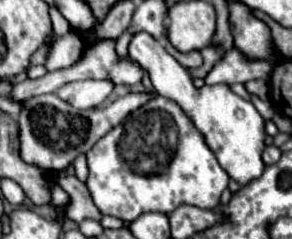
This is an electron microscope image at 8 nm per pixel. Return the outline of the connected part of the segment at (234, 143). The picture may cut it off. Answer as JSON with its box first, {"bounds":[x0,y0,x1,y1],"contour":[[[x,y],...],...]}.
{"bounds":[130,33,264,185],"contour":[[[136,33],[130,41],[130,57],[138,61],[150,75],[150,81],[154,89],[172,101],[176,101],[182,111],[194,121],[194,127],[202,133],[206,145],[210,145],[212,153],[218,157],[218,163],[222,169],[240,185],[250,183],[252,179],[260,177],[264,171],[262,163],[262,149],[264,149],[264,119],[256,111],[256,107],[236,95],[226,83],[218,85],[204,85],[204,87],[194,87],[192,77],[188,75],[188,69],[182,67],[162,45],[158,39],[150,37],[150,33]]]}

